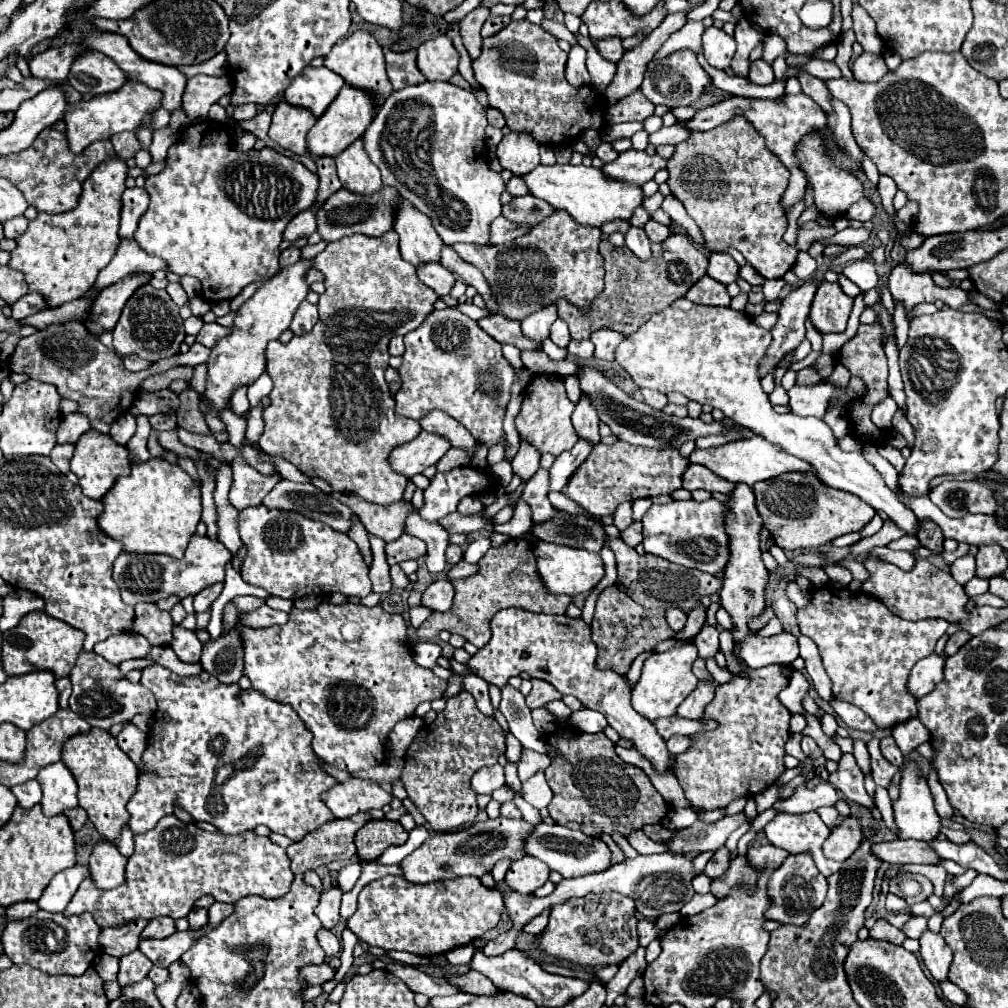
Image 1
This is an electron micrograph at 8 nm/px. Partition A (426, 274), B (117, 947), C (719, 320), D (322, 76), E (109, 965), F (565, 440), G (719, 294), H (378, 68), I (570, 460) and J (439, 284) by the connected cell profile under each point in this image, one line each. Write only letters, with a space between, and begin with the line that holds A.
A J
B
C
D
E
F
G
H
I

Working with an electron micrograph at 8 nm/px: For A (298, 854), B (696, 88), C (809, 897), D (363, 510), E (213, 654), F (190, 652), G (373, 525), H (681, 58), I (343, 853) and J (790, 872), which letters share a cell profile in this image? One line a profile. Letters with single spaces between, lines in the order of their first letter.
A I
B H
C J
D G
E
F

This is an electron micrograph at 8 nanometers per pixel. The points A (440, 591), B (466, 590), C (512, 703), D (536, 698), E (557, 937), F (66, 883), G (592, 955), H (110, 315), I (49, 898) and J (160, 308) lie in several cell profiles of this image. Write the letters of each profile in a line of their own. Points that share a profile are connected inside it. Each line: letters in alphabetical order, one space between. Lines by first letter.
A
B
C
D
E G
F I
H
J

